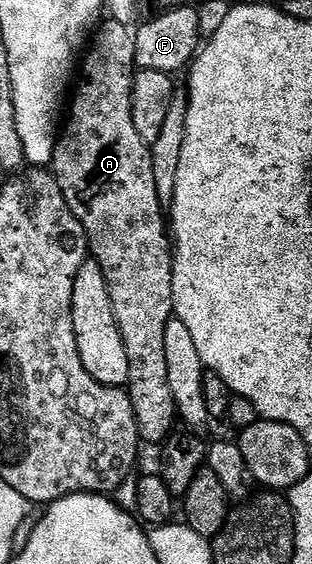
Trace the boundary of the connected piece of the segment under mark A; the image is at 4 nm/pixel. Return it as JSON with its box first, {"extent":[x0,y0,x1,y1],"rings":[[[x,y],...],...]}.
{"extent":[50,17,178,444],"rings":[[[113,17],[106,19],[105,23],[103,20],[99,24],[98,30],[91,36],[83,52],[82,62],[78,67],[78,82],[70,99],[72,112],[68,115],[68,124],[65,127],[63,124],[50,170],[56,177],[56,184],[62,189],[66,205],[86,229],[91,258],[100,266],[104,279],[108,282],[110,301],[116,314],[116,325],[120,328],[120,336],[124,338],[124,348],[130,361],[126,390],[132,398],[141,440],[145,444],[160,442],[163,444],[173,434],[172,426],[178,423],[174,393],[170,389],[166,353],[166,343],[170,336],[168,322],[173,322],[174,319],[172,306],[174,243],[170,238],[169,224],[166,222],[165,204],[161,203],[158,197],[152,148],[134,125],[132,91],[135,89],[138,70],[136,27],[131,22]]]}

